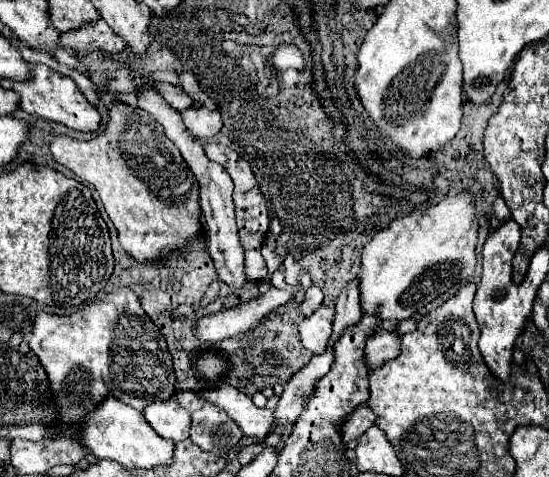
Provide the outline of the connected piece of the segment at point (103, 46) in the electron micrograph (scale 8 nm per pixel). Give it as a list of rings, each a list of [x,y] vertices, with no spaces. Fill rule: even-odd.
[[[98,20],[98,24],[90,24],[90,28],[80,28],[80,32],[62,34],[62,46],[86,54],[94,50],[102,50],[106,54],[118,54],[126,48],[126,44],[122,44],[118,36],[110,32],[110,26],[104,20]]]

